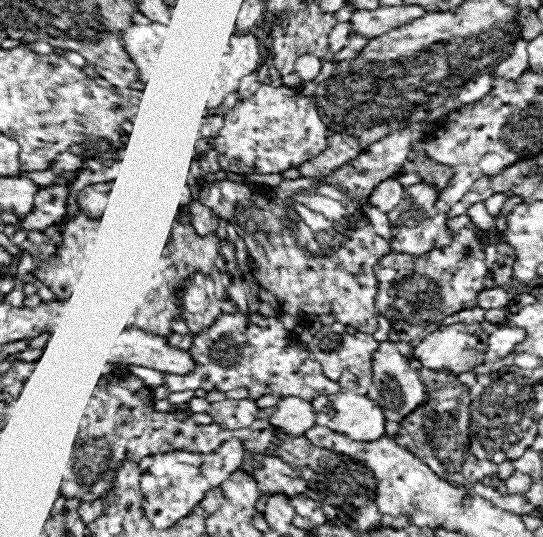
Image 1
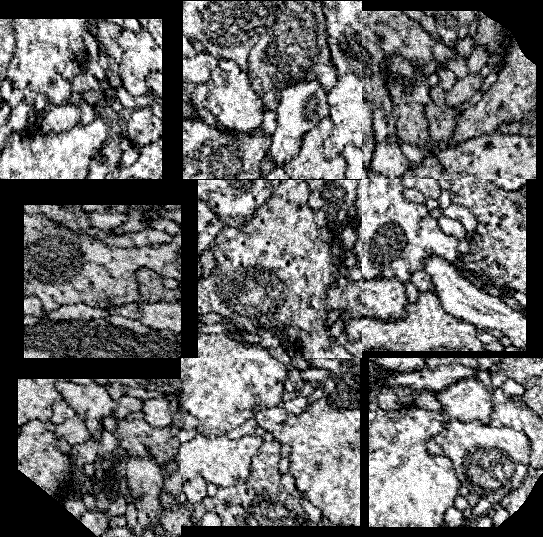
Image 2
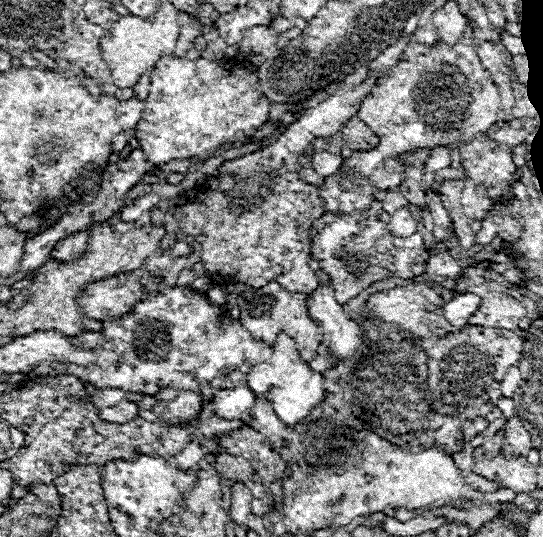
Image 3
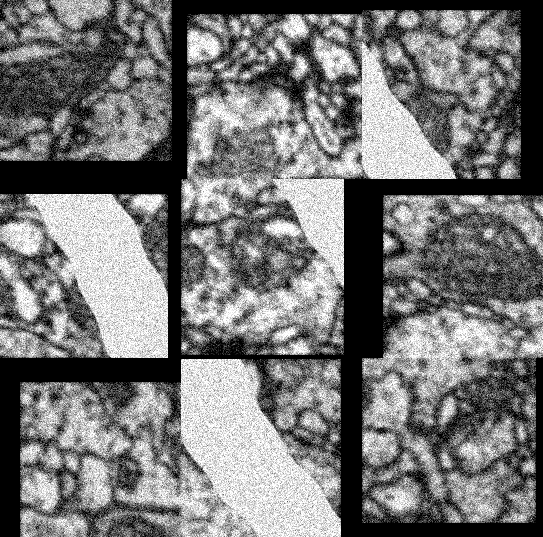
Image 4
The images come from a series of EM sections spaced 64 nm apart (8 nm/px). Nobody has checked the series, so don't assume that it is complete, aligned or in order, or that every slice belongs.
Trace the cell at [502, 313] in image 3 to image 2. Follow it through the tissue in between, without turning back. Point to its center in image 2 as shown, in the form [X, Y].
[142, 52]

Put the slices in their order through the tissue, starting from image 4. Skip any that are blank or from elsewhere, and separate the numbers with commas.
4, 1, 2, 3

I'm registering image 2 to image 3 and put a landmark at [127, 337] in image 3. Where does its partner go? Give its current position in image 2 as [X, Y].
[399, 263]

